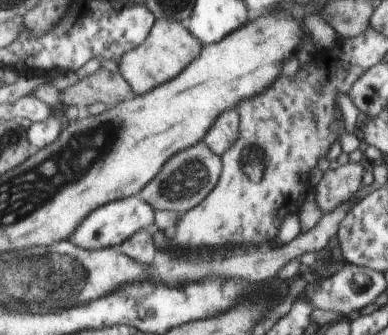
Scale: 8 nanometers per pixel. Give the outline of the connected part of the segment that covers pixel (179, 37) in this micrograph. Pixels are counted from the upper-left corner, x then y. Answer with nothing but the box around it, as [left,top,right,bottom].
[119,16,203,94]

